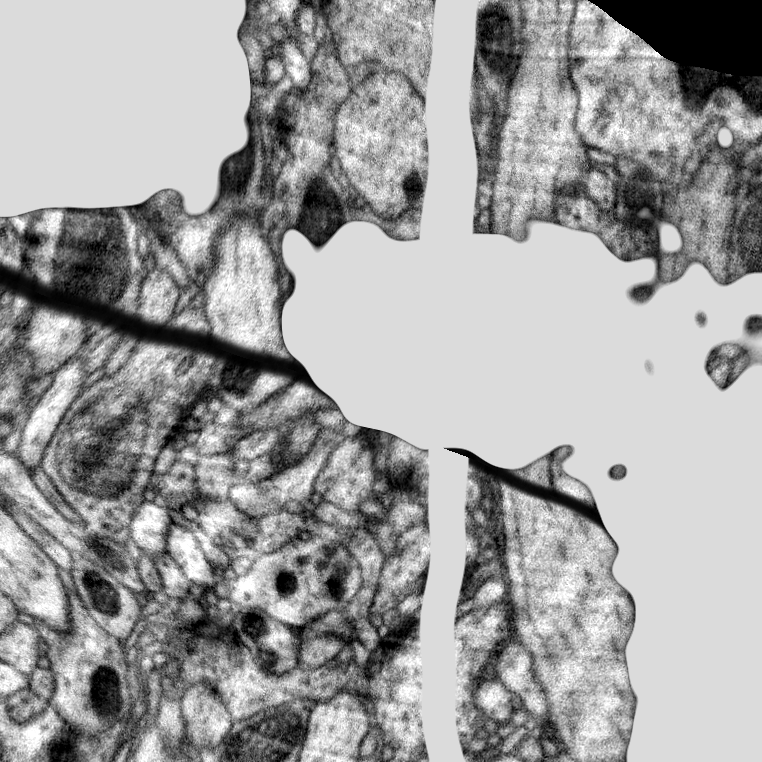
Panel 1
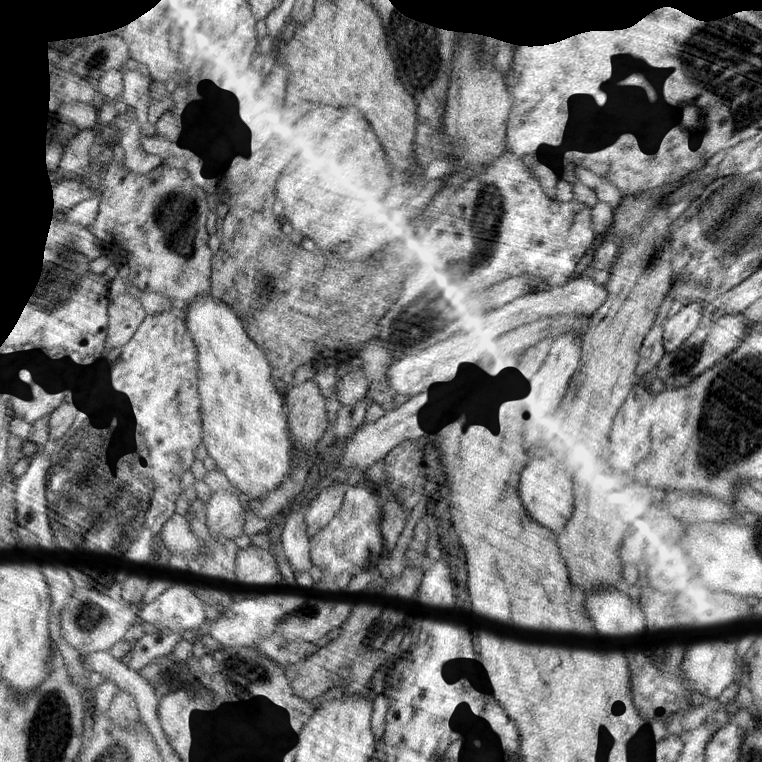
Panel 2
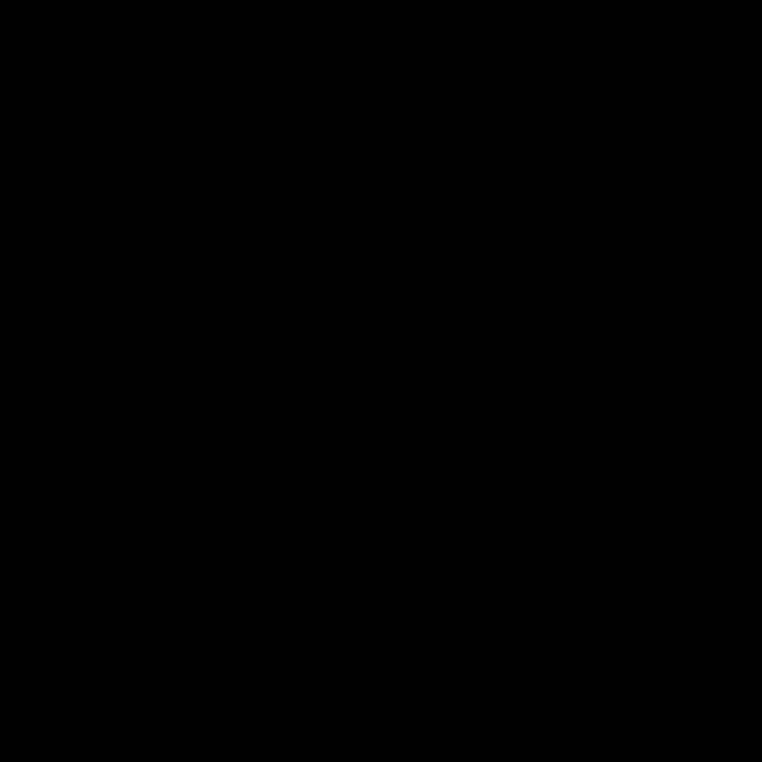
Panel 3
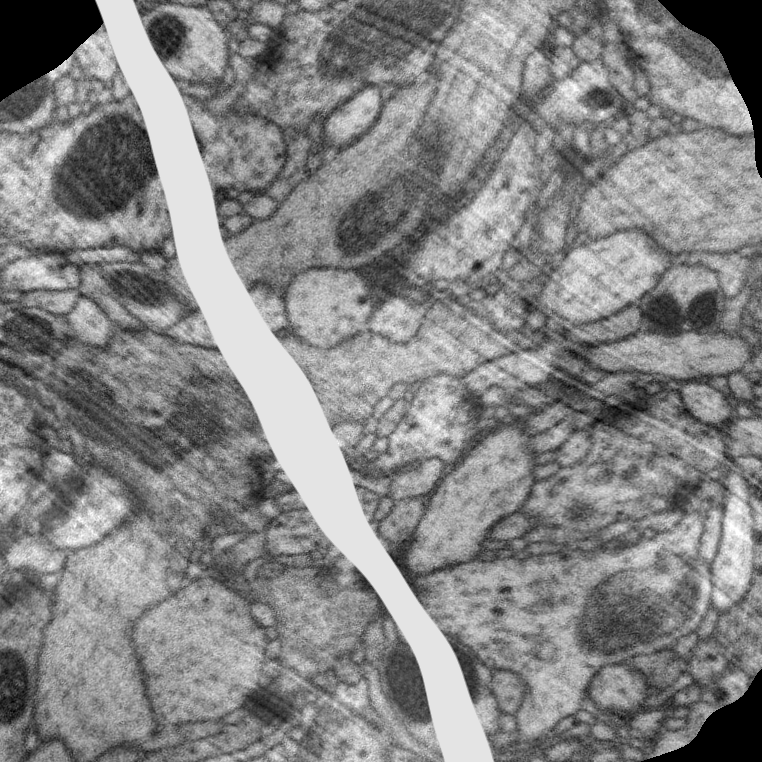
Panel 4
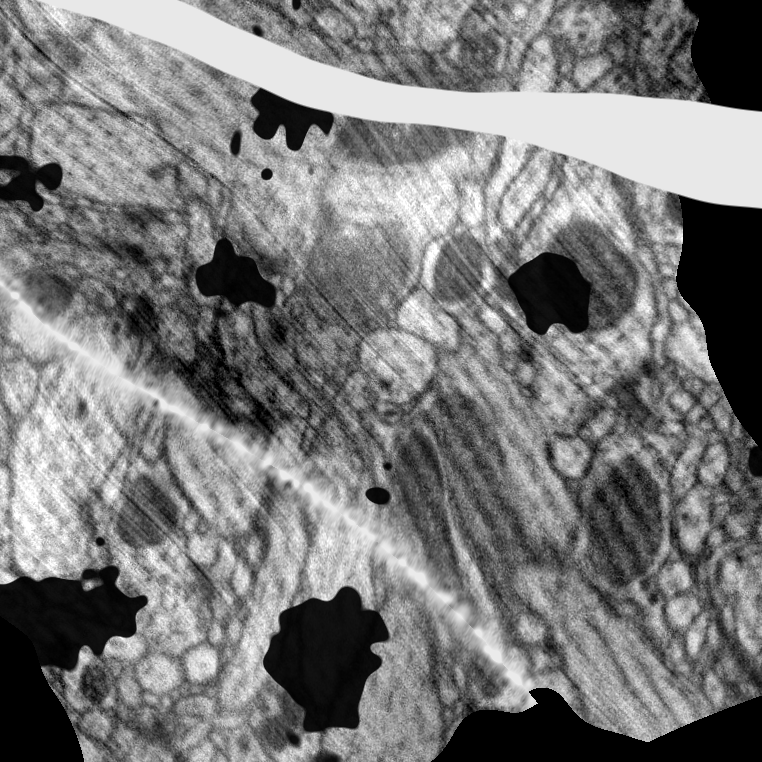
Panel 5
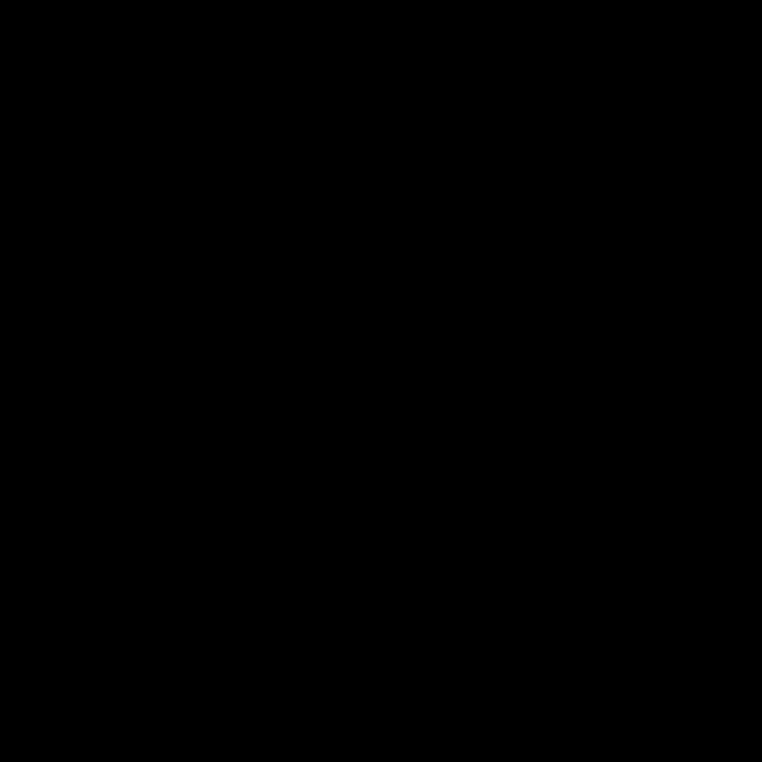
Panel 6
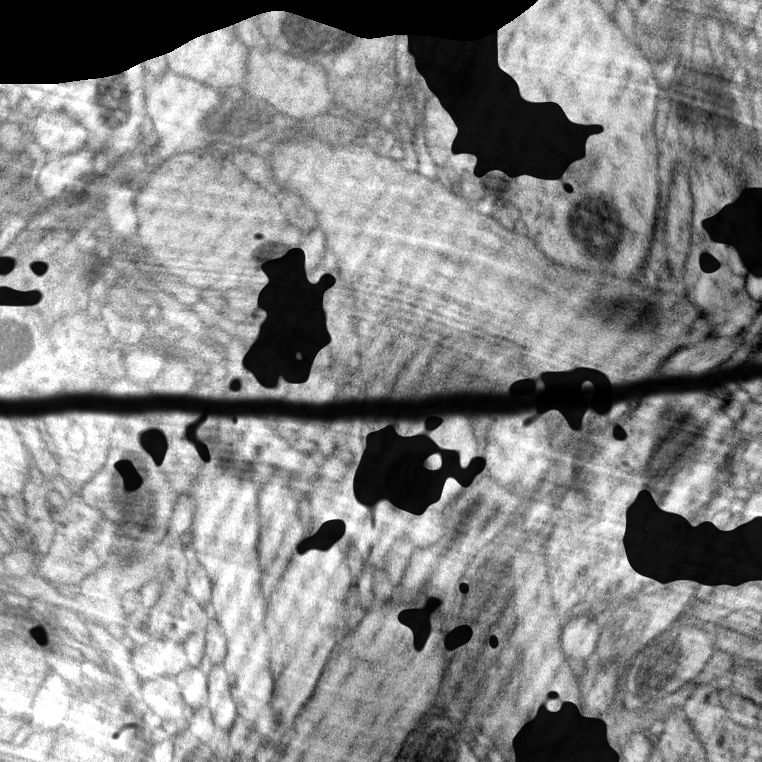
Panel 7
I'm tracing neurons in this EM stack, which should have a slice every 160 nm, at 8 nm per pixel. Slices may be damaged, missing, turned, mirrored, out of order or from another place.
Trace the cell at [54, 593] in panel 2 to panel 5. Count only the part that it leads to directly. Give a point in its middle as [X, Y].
[97, 724]

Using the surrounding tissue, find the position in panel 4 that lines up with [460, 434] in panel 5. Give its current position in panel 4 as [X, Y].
[391, 207]

